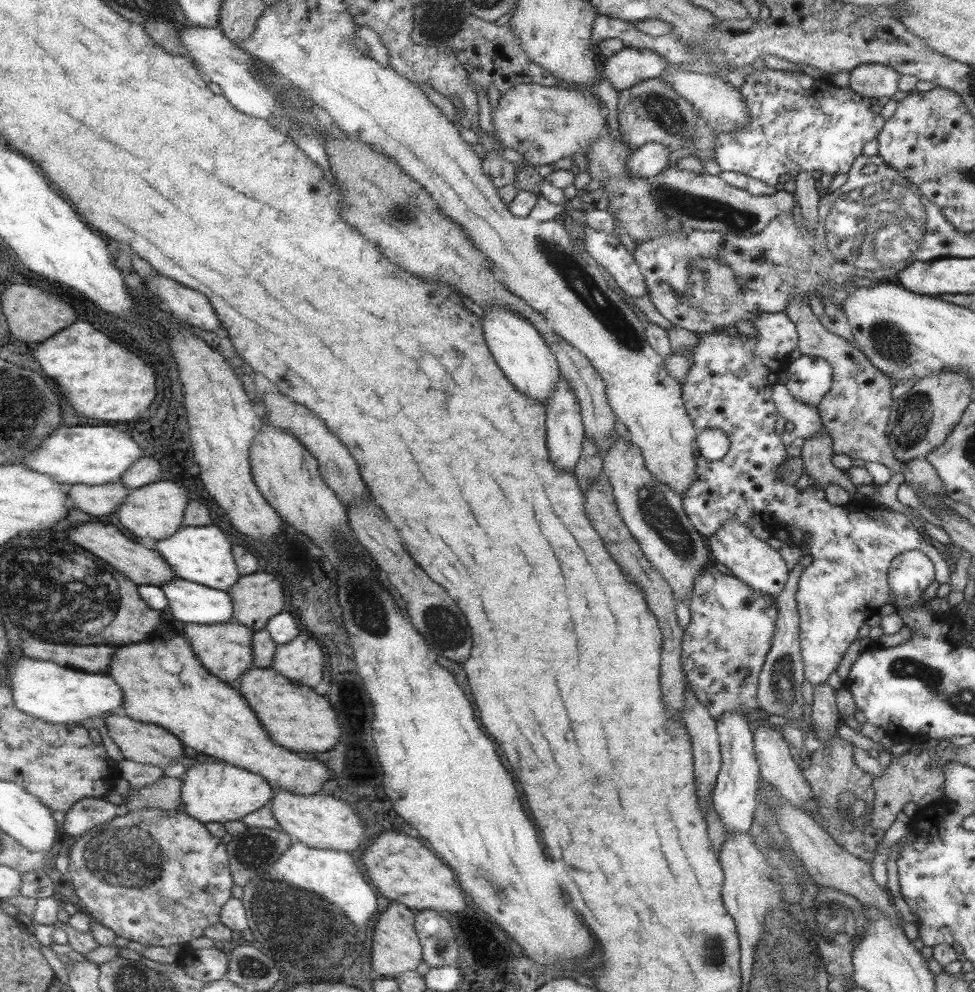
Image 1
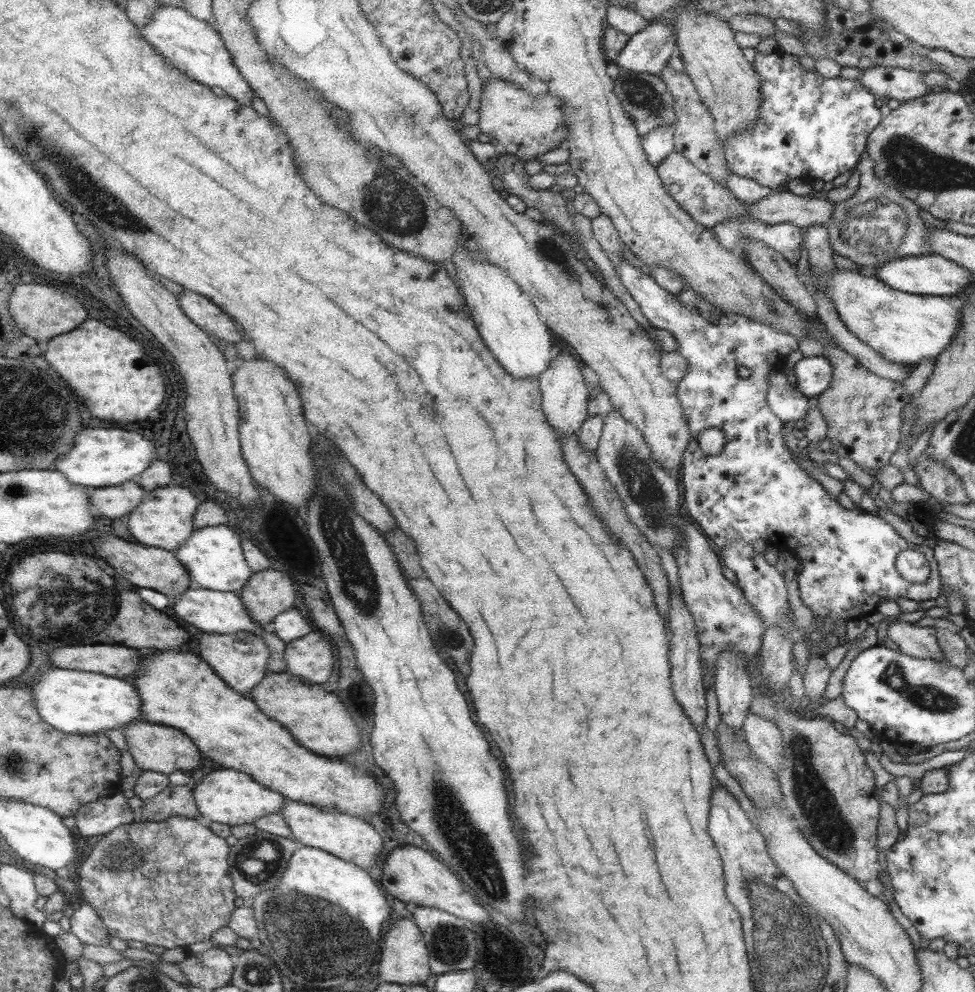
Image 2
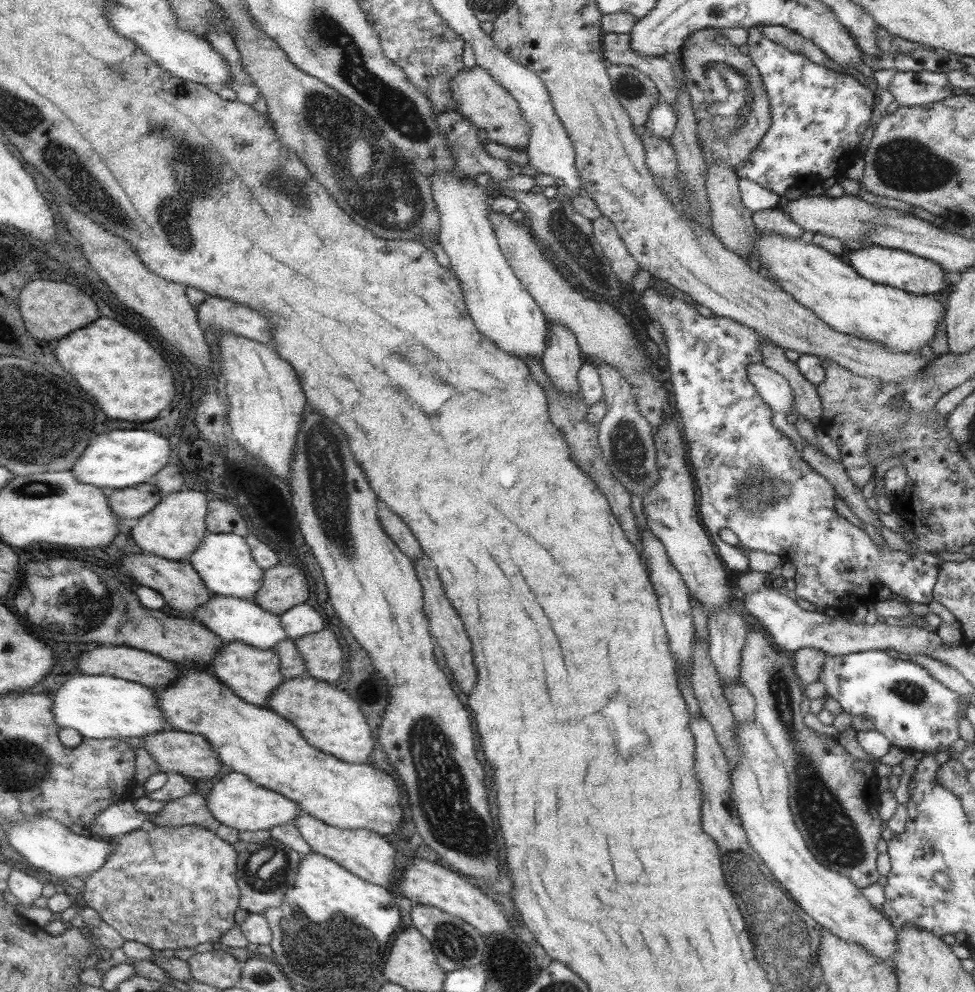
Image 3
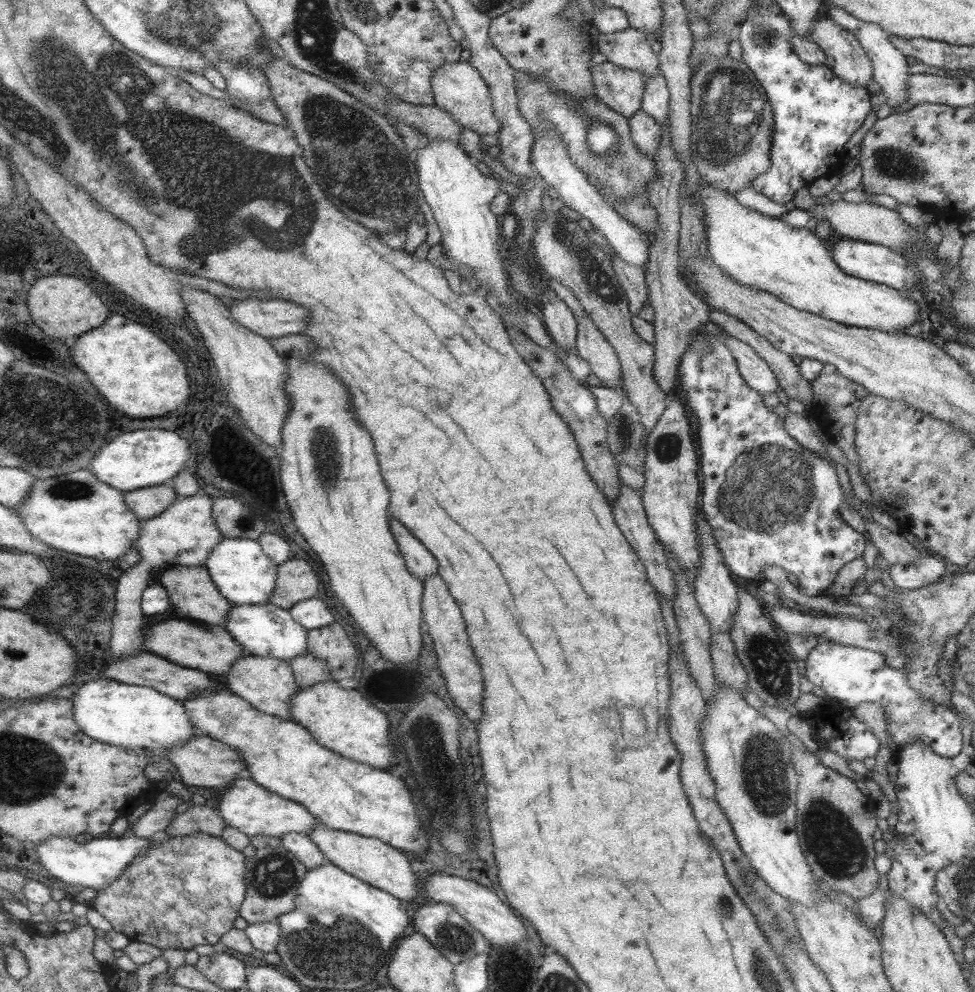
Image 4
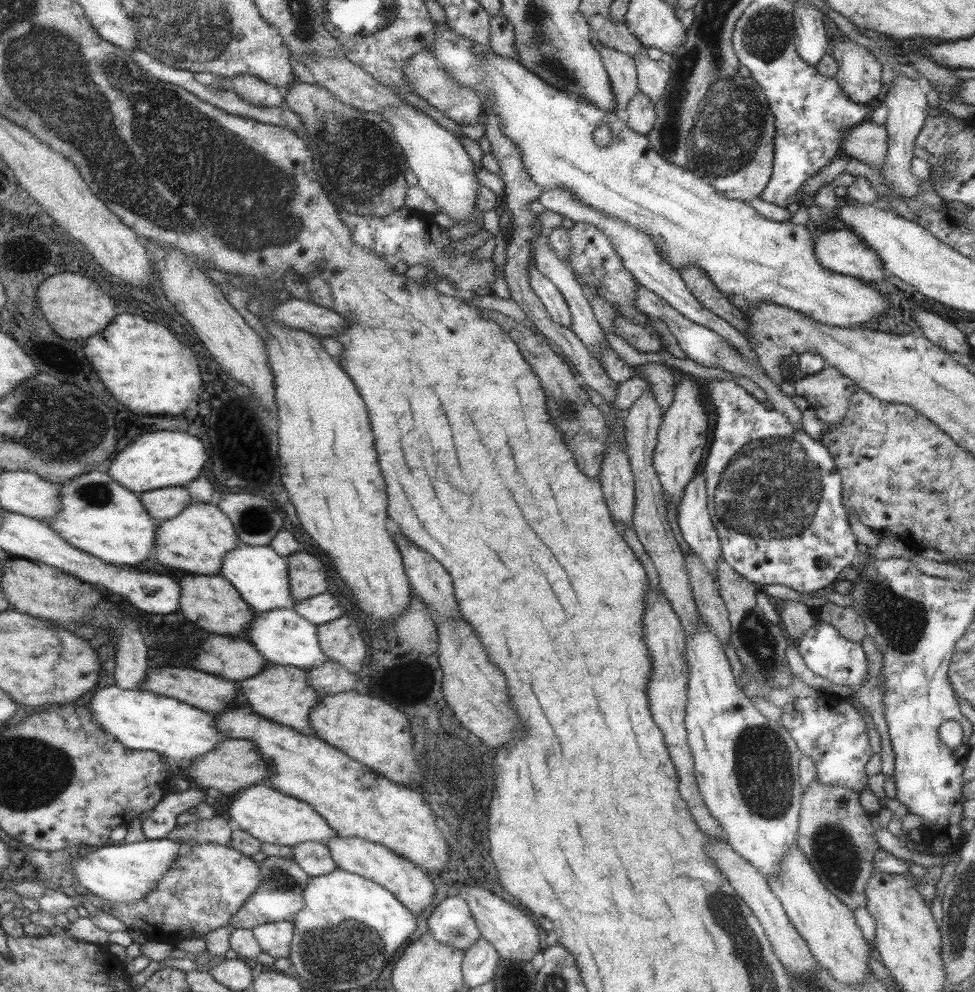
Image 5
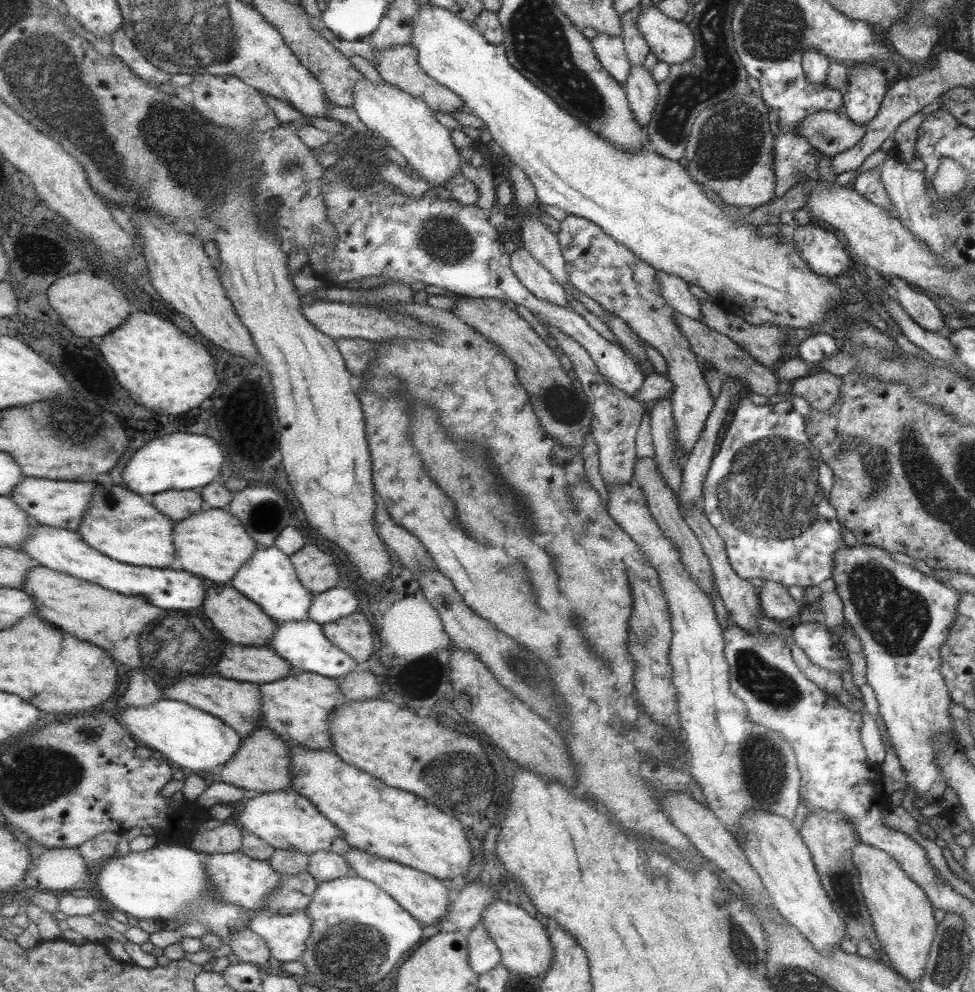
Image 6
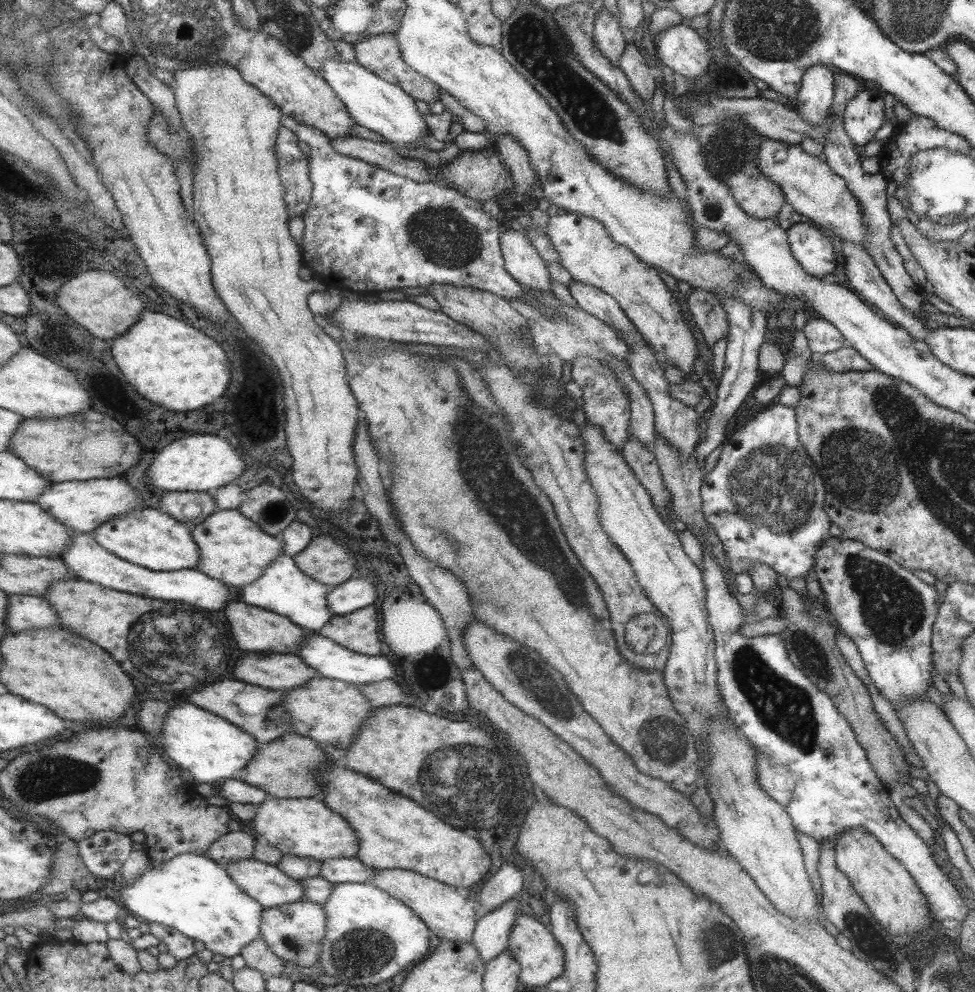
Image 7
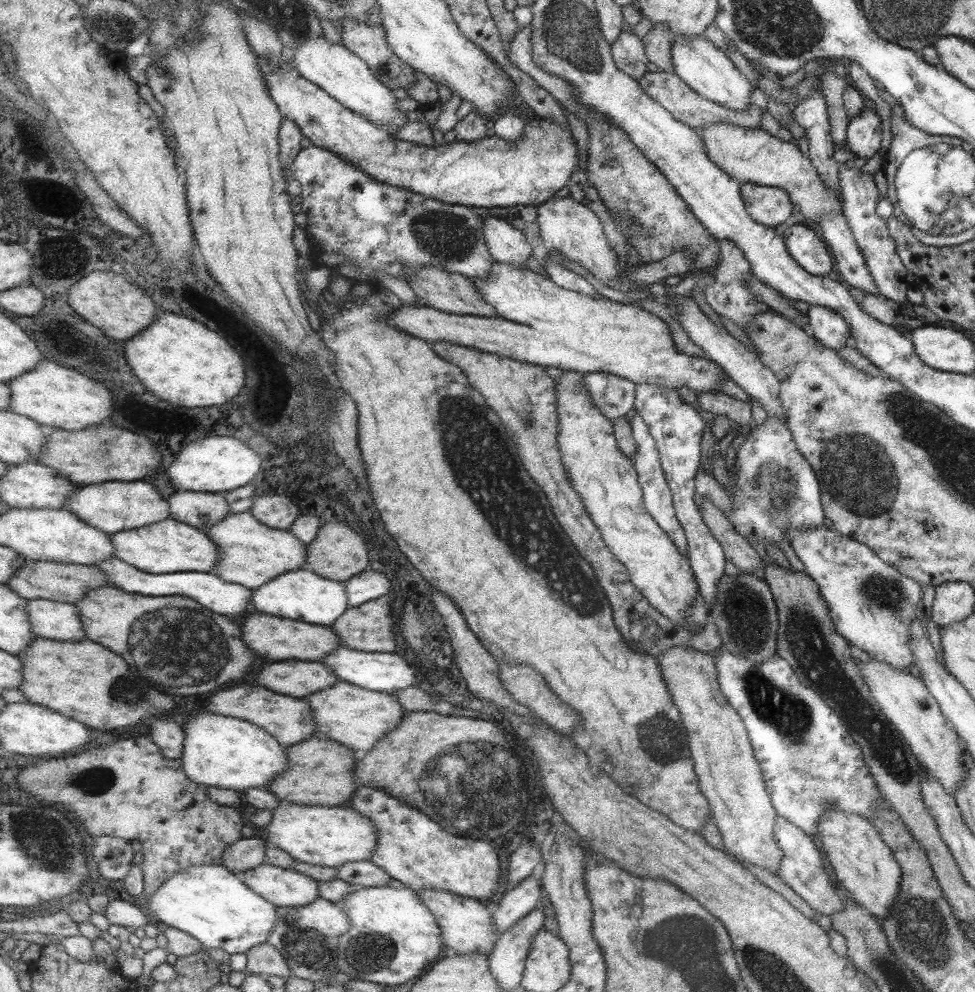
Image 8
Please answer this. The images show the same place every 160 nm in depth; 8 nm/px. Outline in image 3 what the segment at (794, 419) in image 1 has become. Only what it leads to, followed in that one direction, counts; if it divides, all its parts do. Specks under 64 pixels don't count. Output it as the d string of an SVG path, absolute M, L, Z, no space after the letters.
M761 363L747 365L745 375L769 409L789 414L794 400L788 382L780 374Z

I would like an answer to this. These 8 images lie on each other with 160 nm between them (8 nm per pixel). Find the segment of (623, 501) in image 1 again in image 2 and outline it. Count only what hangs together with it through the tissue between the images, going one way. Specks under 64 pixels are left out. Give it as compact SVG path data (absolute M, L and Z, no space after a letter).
M611 410L603 417L595 453L605 476L612 481L624 501L632 523L644 533L653 548L660 546L672 554L676 544L680 543L680 529L676 528L682 499L679 477L669 474L652 459L652 449L644 440L644 435L617 411Z

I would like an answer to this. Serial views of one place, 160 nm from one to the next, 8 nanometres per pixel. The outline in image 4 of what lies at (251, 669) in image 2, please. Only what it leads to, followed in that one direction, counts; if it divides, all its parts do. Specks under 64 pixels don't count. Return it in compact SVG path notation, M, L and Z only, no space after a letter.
M248 655L246 658L238 660L234 664L233 670L226 676L229 690L244 697L261 712L280 717L282 720L293 720L291 712L292 698L302 688L296 679L290 661L275 657Z

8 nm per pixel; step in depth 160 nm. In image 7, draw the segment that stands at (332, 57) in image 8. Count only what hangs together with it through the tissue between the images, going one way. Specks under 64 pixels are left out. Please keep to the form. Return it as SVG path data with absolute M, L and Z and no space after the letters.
M335 57L324 60L320 72L317 73L333 86L333 90L344 100L348 111L359 125L377 132L388 141L407 144L423 138L429 132L429 126L417 110L416 97L405 92L400 85L377 76L377 73L362 64L356 61L345 62Z

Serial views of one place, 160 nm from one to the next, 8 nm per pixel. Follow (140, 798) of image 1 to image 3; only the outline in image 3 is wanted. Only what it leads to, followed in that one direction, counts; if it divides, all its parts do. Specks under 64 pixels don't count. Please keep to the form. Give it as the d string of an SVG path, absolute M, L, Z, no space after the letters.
M194 792L169 802L161 812L151 815L150 820L157 827L196 825L213 830L218 824L217 817L207 806L207 799Z

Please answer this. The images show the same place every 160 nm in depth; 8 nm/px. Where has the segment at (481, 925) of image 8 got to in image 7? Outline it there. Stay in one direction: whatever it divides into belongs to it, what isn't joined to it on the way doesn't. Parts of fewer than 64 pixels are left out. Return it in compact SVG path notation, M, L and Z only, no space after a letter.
M377 868L374 871L376 873L367 883L384 889L390 896L396 897L397 900L407 904L409 908L415 911L428 924L428 927L441 940L471 943L474 941L474 934L480 918L477 918L477 910L473 908L473 898L463 898L453 885L423 876L419 872L403 868L389 870L379 870Z

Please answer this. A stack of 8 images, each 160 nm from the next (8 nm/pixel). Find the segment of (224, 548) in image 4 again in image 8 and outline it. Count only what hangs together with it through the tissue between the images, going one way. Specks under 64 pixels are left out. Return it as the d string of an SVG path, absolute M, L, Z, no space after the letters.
M304 568L282 574L254 591L252 602L257 612L332 627L350 607L346 583L329 580Z

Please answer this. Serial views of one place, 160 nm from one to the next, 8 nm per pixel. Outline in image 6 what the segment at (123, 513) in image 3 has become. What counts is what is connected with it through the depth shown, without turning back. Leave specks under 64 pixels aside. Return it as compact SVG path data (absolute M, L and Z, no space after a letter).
M198 489L160 492L149 499L162 513L176 522L177 520L185 520L204 510L201 490Z

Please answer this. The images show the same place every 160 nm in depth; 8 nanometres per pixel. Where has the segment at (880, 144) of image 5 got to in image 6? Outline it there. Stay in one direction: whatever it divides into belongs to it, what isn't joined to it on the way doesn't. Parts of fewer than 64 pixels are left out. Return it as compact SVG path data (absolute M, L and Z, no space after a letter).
M819 111L796 124L796 135L828 157L847 151L864 136L865 124L855 124L843 112Z

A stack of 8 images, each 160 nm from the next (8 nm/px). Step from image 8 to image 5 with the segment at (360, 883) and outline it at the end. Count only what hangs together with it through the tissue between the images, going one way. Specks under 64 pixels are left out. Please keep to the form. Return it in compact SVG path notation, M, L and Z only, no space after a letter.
M307 842L293 846L293 848L295 860L310 877L325 876L338 869L338 864L332 857L328 845Z

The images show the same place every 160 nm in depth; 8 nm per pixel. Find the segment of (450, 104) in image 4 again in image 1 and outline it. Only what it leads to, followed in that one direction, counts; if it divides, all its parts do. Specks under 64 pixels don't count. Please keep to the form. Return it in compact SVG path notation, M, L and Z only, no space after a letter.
M517 84L500 94L497 106L490 112L493 138L536 167L551 164L574 152L584 153L607 127L605 112L598 100L593 91L579 88Z

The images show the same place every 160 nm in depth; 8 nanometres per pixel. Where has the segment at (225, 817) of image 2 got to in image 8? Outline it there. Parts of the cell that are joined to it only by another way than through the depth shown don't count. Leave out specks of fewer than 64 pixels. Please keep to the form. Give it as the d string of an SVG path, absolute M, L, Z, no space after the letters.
M282 801L267 826L270 846L277 846L298 861L338 868L348 862L371 861L378 850L377 826L353 807L297 805Z

